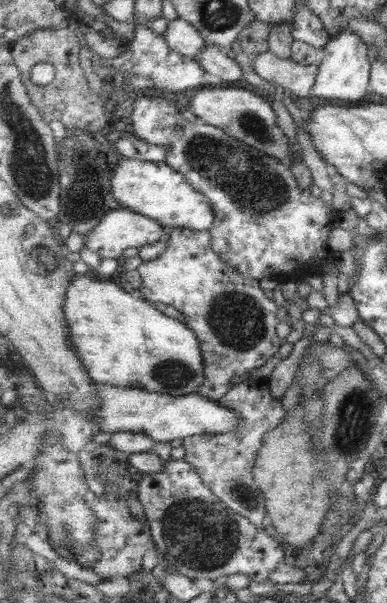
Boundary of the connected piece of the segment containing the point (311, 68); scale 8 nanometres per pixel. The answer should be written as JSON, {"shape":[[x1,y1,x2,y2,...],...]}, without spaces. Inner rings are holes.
{"shape":[[271,50,255,56,252,63,254,71,270,83,276,83,289,89,293,95,310,97,316,77,318,65,303,65,292,58,282,58]]}

